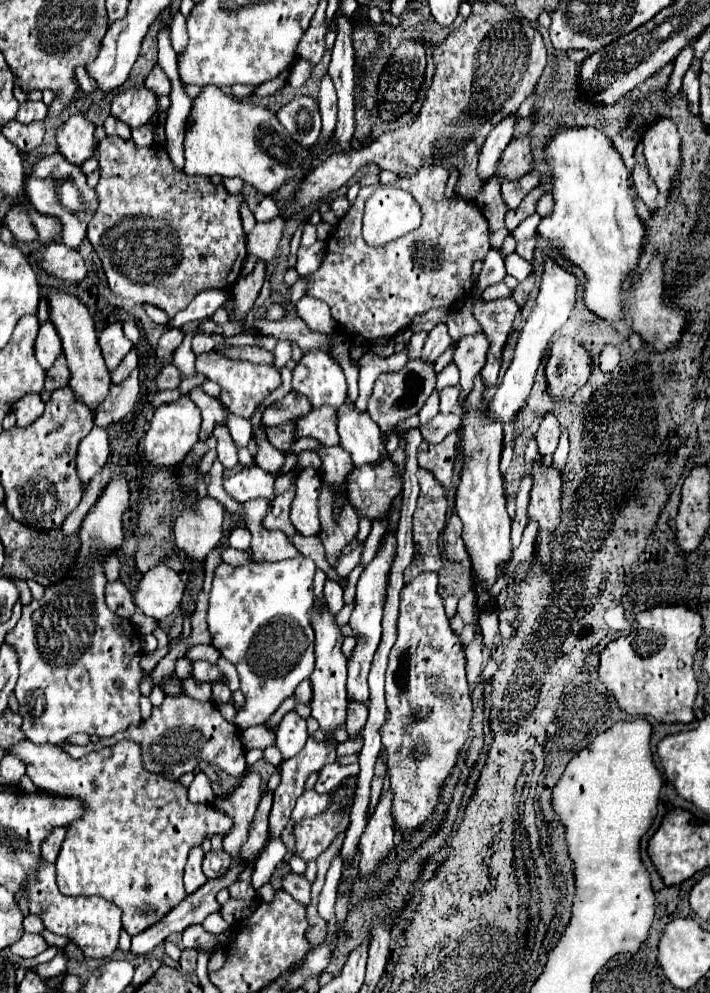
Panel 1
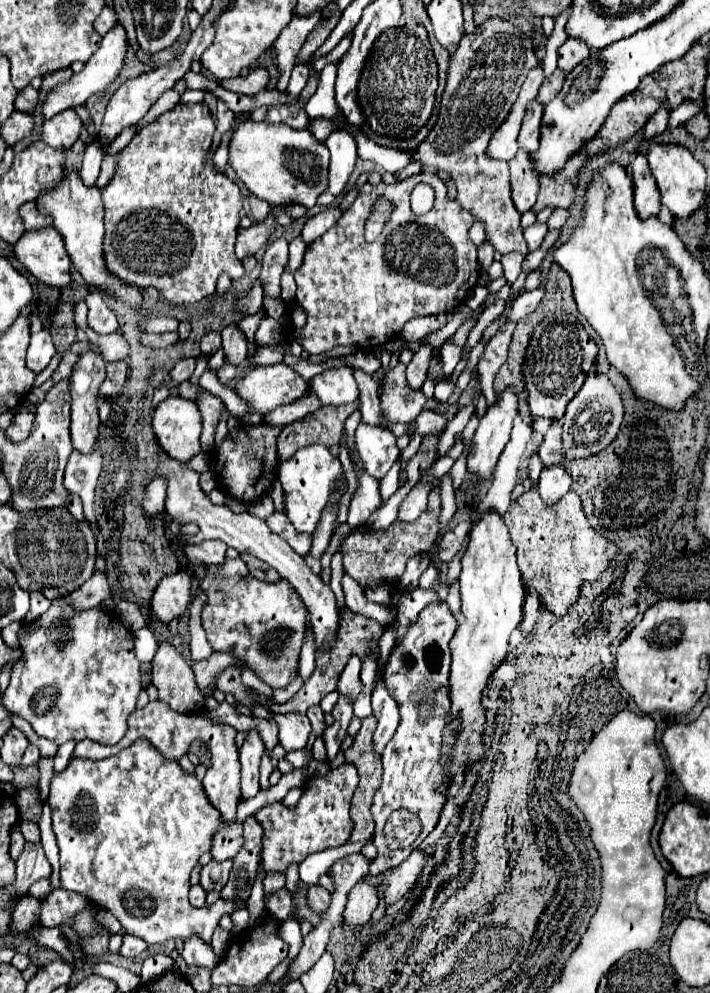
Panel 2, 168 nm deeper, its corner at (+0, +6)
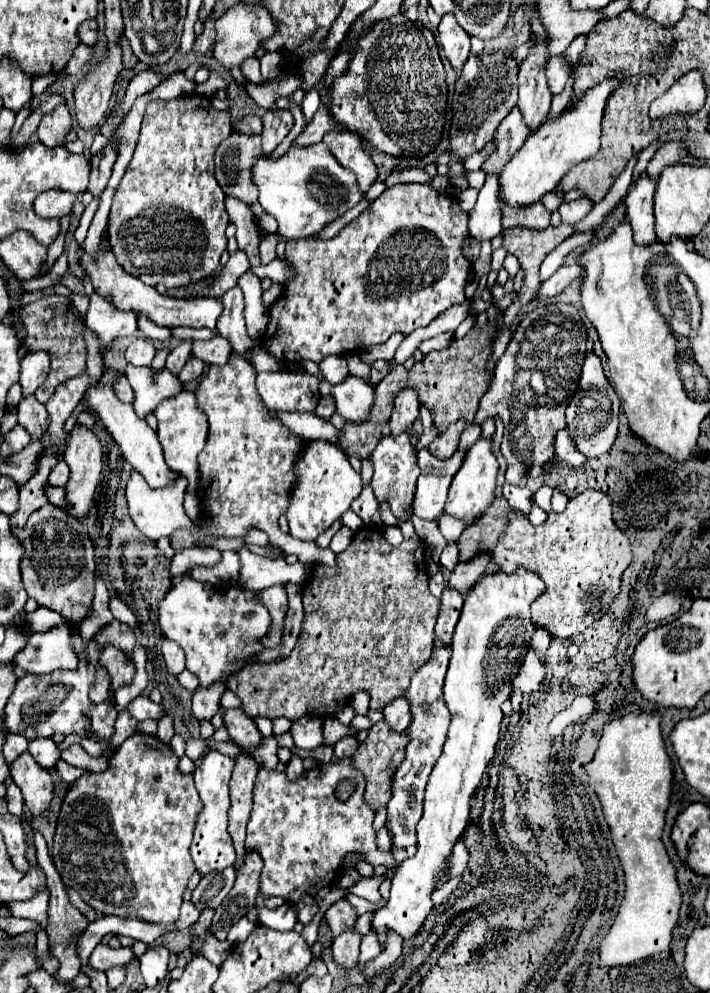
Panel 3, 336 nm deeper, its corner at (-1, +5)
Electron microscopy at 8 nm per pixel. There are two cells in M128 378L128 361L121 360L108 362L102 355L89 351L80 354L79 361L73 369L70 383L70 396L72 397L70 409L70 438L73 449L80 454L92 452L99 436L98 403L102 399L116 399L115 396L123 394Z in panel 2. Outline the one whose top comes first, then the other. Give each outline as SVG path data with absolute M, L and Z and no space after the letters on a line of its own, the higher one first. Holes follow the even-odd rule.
M89 351L80 354L79 361L73 369L70 383L70 396L72 397L70 409L70 438L73 449L80 454L92 452L95 443L98 443L99 436L99 413L98 403L101 399L98 394L99 386L105 381L106 360L102 355Z
M121 360L106 363L105 381L99 386L100 399L116 399L115 396L123 394L128 378L128 361Z

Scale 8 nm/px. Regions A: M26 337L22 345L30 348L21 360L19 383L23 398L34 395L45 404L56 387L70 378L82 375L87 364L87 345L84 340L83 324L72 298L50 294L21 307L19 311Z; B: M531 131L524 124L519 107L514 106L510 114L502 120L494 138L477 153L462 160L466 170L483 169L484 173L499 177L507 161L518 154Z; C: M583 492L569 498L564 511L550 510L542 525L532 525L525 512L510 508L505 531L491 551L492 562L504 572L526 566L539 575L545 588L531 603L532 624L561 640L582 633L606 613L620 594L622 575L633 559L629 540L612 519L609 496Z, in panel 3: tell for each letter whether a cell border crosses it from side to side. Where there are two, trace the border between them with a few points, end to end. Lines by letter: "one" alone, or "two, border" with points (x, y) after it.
A: two, border (30, 348), (38, 347), (45, 349), (50, 355), (47, 377), (34, 394)
B: two, border (493, 139), (496, 149), (484, 162), (483, 168)
C: one

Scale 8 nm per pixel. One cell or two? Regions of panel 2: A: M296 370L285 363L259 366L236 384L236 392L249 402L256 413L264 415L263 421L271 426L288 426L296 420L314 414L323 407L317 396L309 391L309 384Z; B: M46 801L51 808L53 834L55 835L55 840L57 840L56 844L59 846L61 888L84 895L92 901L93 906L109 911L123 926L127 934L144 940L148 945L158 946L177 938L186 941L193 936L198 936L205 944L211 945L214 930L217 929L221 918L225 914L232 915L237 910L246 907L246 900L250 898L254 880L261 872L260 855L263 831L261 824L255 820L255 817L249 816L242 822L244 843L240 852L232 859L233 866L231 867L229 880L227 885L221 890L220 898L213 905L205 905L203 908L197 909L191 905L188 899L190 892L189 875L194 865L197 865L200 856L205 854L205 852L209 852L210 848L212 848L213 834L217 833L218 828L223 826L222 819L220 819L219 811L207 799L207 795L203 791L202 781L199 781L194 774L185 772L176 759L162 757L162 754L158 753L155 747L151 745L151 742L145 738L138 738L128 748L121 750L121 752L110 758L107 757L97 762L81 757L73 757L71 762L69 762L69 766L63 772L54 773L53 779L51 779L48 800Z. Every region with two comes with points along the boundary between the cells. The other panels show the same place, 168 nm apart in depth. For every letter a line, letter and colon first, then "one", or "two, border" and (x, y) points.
A: two, border (308, 390), (301, 397), (292, 402), (278, 405), (268, 410), (264, 415)
B: two, border (220, 898), (222, 897), (228, 901), (245, 901)

